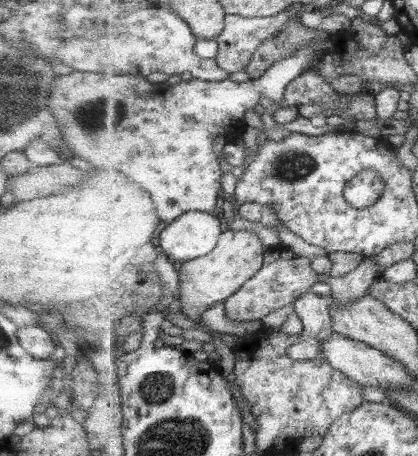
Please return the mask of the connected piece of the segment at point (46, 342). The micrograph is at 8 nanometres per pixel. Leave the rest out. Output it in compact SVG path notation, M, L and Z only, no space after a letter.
M26 326L16 330L18 345L35 360L44 361L51 356L55 348L55 338L40 326Z

